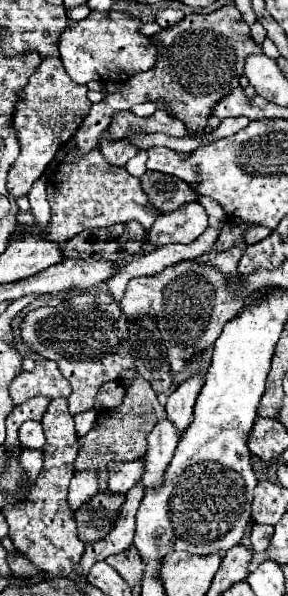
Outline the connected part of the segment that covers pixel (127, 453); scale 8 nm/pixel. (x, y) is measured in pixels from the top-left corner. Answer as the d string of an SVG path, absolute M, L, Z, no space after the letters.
M138 377L126 389L126 397L124 397L122 405L116 409L102 409L96 417L94 427L84 437L80 437L80 451L74 461L74 471L80 473L80 471L94 469L98 473L100 491L106 491L108 463L110 461L134 461L134 459L144 457L146 437L152 431L152 427L156 425L156 421L160 421L162 417L166 417L166 411L158 401L156 391L152 389L150 381L146 381L144 377Z

